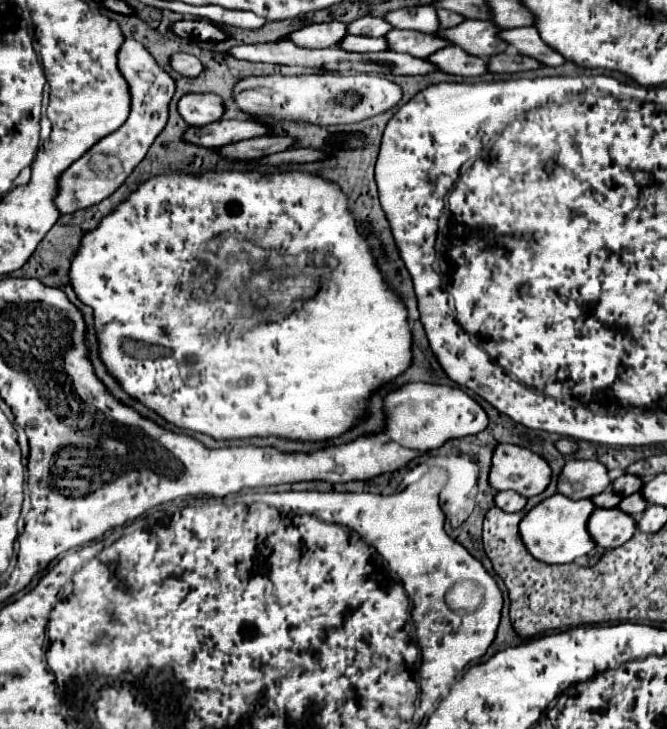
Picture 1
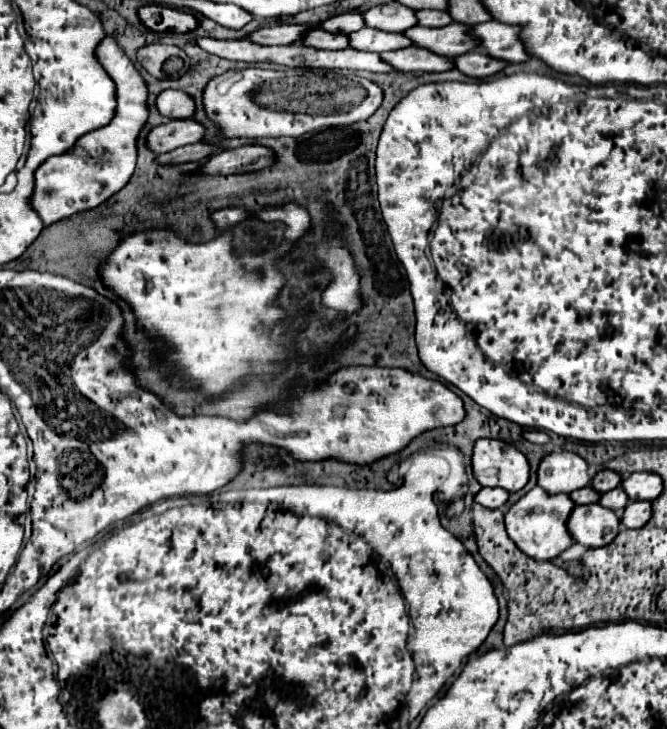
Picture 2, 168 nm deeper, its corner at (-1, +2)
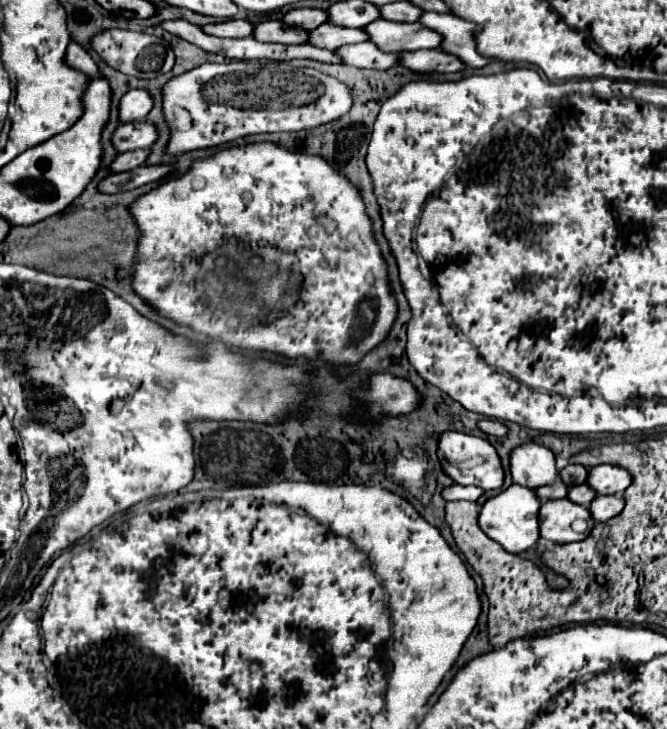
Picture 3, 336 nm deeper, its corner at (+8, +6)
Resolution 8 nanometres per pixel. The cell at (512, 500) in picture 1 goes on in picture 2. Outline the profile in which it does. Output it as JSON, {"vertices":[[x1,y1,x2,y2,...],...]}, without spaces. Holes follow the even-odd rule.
{"vertices":[[482,488,474,500,486,508,500,508,508,502,508,498,510,498,510,492,502,488]]}

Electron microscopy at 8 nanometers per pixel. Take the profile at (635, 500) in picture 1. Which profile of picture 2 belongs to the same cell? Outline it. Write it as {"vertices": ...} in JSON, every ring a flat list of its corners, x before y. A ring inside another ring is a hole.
{"vertices":[[616,488,616,490,610,490,610,492,604,492,600,502,604,508,610,508,614,512,622,512,626,506,628,506,630,498,626,498,626,492,622,488]]}

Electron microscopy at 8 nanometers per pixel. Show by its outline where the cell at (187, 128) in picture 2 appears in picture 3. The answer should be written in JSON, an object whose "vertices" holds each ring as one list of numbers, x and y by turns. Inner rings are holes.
{"vertices":[[147,122,119,124,111,136,111,144,119,152,149,148,155,140,157,140,157,130,153,124,147,124]]}

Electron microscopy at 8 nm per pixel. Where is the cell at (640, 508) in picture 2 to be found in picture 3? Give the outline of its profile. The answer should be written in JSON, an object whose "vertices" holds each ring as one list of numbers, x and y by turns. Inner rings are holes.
{"vertices":[[611,494,611,496,597,496,589,504,589,512,593,512,593,522,607,522,609,518,617,516,623,510,625,502,621,494]]}

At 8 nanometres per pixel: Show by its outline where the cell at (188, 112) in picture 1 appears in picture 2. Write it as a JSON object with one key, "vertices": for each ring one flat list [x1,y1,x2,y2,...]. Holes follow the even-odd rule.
{"vertices":[[164,90,158,96,156,106,168,118,192,118,196,112,194,98,182,90]]}

